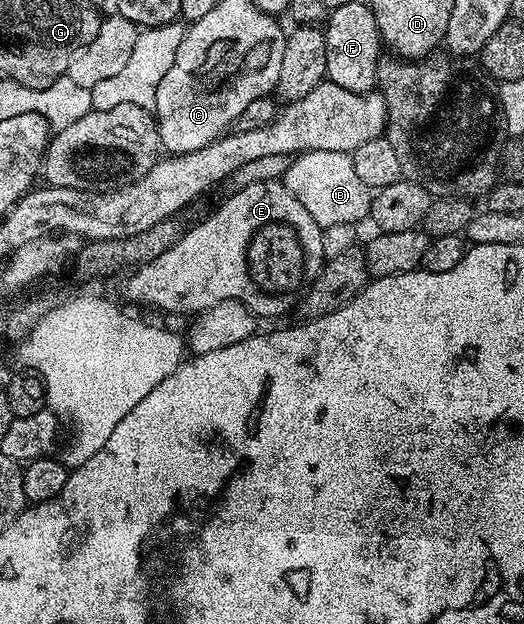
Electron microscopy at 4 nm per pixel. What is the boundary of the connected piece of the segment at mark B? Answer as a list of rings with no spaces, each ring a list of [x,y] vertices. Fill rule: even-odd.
[[[314,150],[301,152],[289,163],[284,171],[282,182],[302,206],[306,206],[310,218],[318,222],[321,229],[335,224],[359,225],[360,220],[367,221],[372,210],[373,193],[360,181],[354,171],[354,162],[347,152],[334,150]]]

